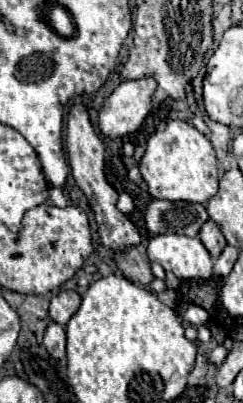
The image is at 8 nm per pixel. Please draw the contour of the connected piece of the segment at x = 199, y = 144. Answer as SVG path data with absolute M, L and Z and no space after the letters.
M175 119L163 131L155 131L147 139L147 151L141 159L141 175L151 197L167 201L207 203L217 193L217 157L211 141L191 123Z

